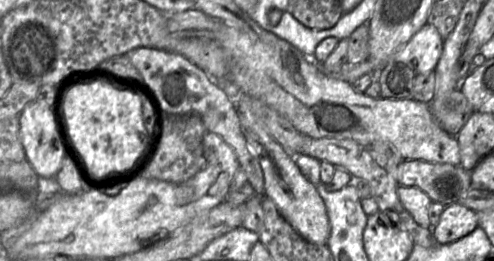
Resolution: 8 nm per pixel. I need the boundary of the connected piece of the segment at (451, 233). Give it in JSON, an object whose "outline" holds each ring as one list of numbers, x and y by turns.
{"outline":[[453,203,444,208,439,222,432,227,432,233,437,242,444,245,465,237,476,227,478,227,477,212]]}

